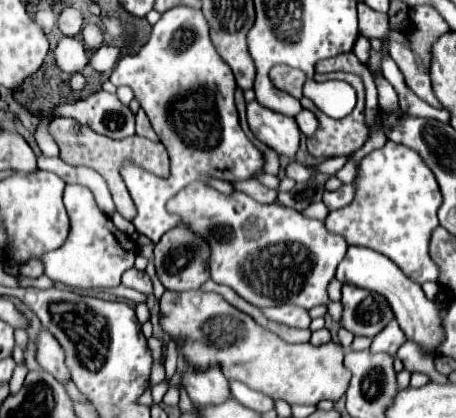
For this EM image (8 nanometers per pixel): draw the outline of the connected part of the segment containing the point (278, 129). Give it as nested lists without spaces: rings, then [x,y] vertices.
[[[257,101],[247,103],[247,123],[255,139],[275,149],[283,157],[297,157],[299,127],[293,117],[261,107]]]

